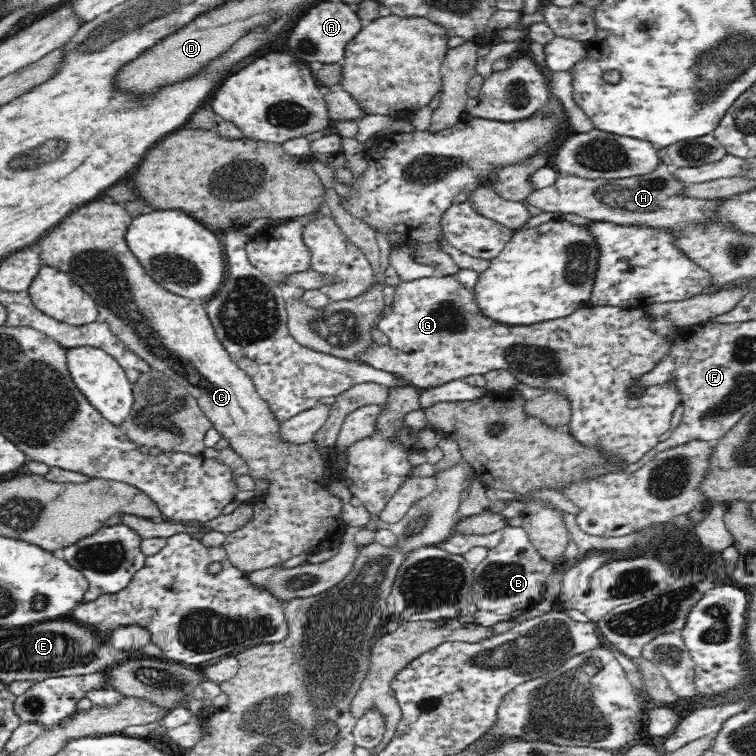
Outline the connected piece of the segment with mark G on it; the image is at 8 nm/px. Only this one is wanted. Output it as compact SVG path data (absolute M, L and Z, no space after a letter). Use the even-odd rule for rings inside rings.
M437 274L396 287L393 303L376 325L390 339L388 344L374 342L358 354L358 360L378 370L386 370L418 389L442 386L452 380L464 380L493 370L507 370L519 382L541 392L556 391L568 400L571 407L569 434L578 442L588 448L599 448L607 458L633 463L651 451L658 444L658 438L670 430L672 412L681 404L680 392L674 383L648 388L639 386L639 378L664 360L673 345L673 338L669 340L667 336L672 328L659 332L650 330L653 319L643 309L590 305L564 318L531 326L507 326L486 318L474 301L474 290L466 289L456 276Z

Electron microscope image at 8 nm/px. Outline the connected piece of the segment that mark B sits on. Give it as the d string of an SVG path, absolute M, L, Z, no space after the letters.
M508 524L506 528L502 529L502 532L503 538L500 544L489 549L485 559L474 566L474 582L470 588L470 599L472 599L472 604L477 606L477 610L472 615L474 624L483 627L491 627L496 622L502 622L502 620L516 619L518 616L534 610L538 603L542 603L546 591L546 580L554 572L555 565L544 560L536 552L522 526Z

